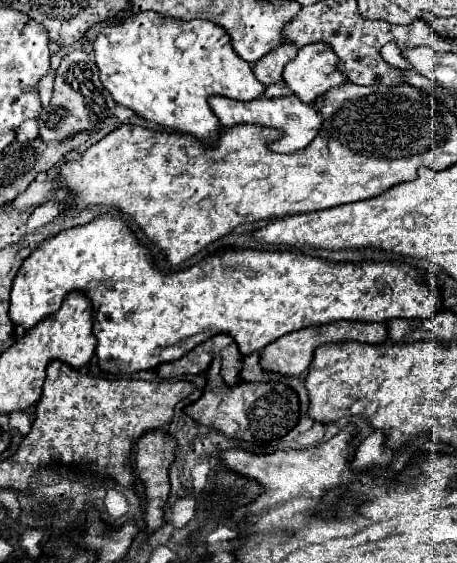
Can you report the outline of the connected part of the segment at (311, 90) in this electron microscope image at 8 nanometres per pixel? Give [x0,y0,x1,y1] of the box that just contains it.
[284,43,346,103]

